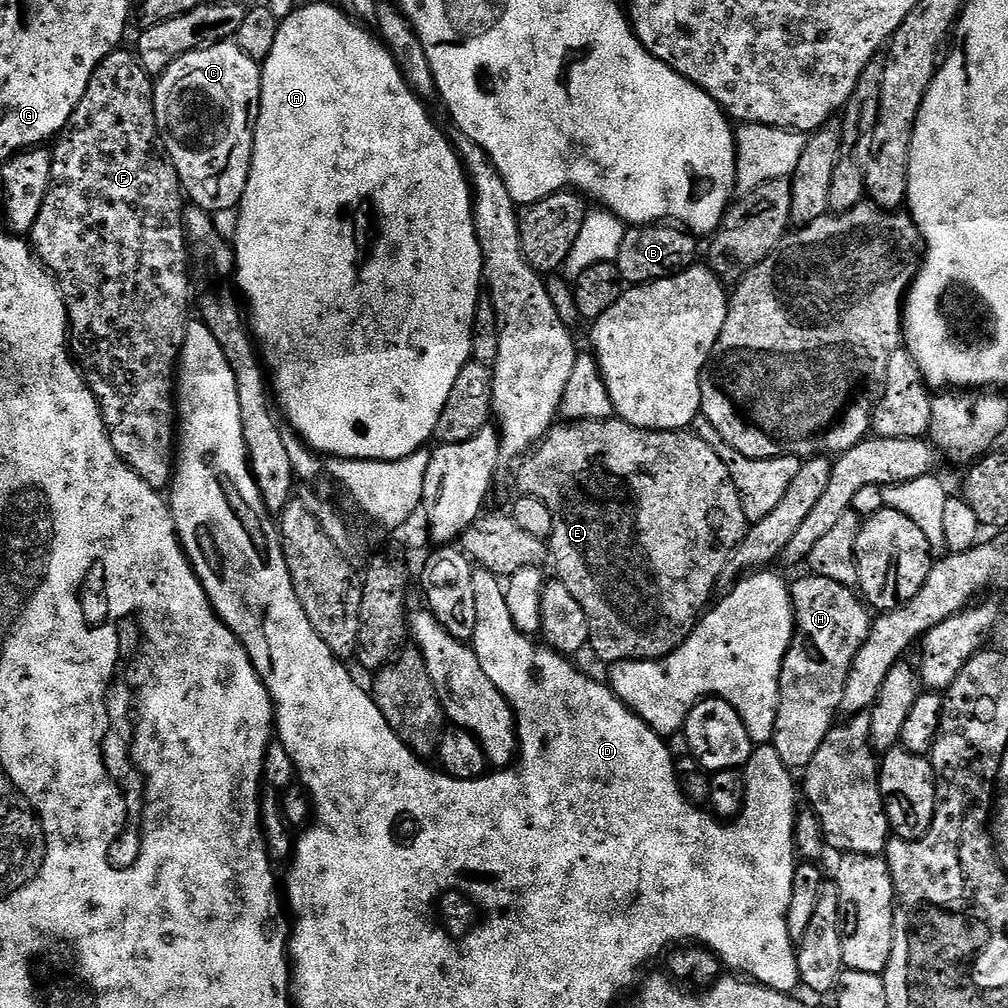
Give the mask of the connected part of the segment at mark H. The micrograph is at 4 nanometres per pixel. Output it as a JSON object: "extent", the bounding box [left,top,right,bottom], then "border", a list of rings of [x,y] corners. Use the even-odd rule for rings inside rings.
{"extent":[770,574,873,770],"border":[[[804,574],[801,580],[791,581],[790,591],[794,627],[780,671],[780,705],[770,744],[789,770],[803,770],[834,726],[846,678],[862,642],[866,642],[873,617],[868,616],[865,601],[853,589],[830,578]]]}

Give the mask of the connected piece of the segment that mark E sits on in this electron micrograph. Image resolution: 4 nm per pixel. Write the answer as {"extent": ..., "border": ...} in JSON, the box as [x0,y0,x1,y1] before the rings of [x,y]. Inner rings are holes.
{"extent":[516,418,750,666],"border":[[[613,418],[610,420],[578,420],[572,423],[557,423],[551,430],[544,435],[543,440],[536,445],[535,449],[523,457],[519,461],[520,469],[516,472],[516,484],[520,487],[521,493],[529,496],[536,496],[542,502],[546,502],[546,506],[550,506],[550,514],[554,518],[554,530],[550,537],[550,564],[556,567],[554,573],[555,579],[562,582],[562,586],[566,586],[566,590],[570,590],[571,596],[577,600],[578,606],[582,606],[582,611],[586,613],[586,622],[588,623],[588,648],[598,659],[604,663],[604,666],[611,666],[618,662],[626,662],[627,660],[661,660],[663,656],[668,656],[674,650],[678,650],[682,646],[682,642],[686,642],[686,638],[691,634],[693,628],[696,627],[702,613],[709,607],[710,599],[708,595],[717,591],[716,583],[722,574],[722,570],[726,566],[726,562],[730,558],[730,554],[738,543],[738,538],[748,533],[750,522],[744,513],[744,507],[740,501],[740,491],[736,488],[734,478],[730,474],[730,470],[726,466],[726,462],[722,462],[722,458],[718,458],[718,454],[714,454],[714,450],[710,446],[706,446],[706,442],[702,442],[702,438],[698,438],[695,432],[691,430],[681,430],[679,432],[650,432],[647,428],[639,428],[638,426],[630,426],[624,420]]]}

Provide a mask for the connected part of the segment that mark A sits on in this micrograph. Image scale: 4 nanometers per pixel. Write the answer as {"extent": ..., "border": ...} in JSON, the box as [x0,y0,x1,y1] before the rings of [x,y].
{"extent":[234,2,484,460],"border":[[[330,2],[330,4],[308,4],[308,5],[306,5],[306,6],[305,6],[305,8],[300,8],[300,9],[298,9],[298,10],[297,10],[297,12],[292,12],[292,13],[290,13],[290,14],[289,14],[289,16],[288,16],[288,17],[286,17],[286,18],[285,18],[285,17],[283,17],[283,19],[281,19],[281,20],[280,20],[280,29],[279,29],[279,30],[278,30],[278,38],[274,38],[274,50],[270,50],[270,54],[269,54],[269,55],[268,55],[268,57],[266,57],[266,59],[264,59],[264,60],[263,60],[263,61],[262,61],[262,94],[261,94],[261,95],[260,95],[260,113],[259,113],[259,114],[258,114],[258,122],[257,122],[257,123],[256,123],[256,133],[255,133],[255,134],[254,134],[254,150],[253,150],[253,151],[252,151],[252,165],[251,165],[251,166],[250,166],[250,174],[249,174],[249,175],[248,175],[248,181],[247,181],[247,182],[246,182],[246,190],[245,190],[245,191],[244,191],[244,193],[243,193],[243,194],[242,194],[242,198],[241,198],[241,199],[240,199],[240,203],[239,203],[239,205],[238,205],[238,213],[239,213],[239,212],[240,212],[240,217],[238,217],[238,218],[237,218],[237,220],[236,220],[236,244],[235,244],[235,240],[234,240],[234,277],[235,277],[235,276],[236,276],[236,280],[237,280],[237,282],[238,282],[238,283],[240,283],[240,288],[241,288],[241,290],[242,290],[242,291],[244,291],[244,296],[245,296],[245,297],[244,297],[244,296],[243,296],[243,299],[244,299],[244,300],[245,300],[245,301],[246,301],[246,308],[247,308],[247,311],[248,311],[248,312],[249,312],[249,313],[250,313],[250,328],[251,328],[251,331],[252,331],[252,332],[253,332],[253,333],[254,333],[254,336],[255,336],[255,339],[256,339],[256,340],[257,340],[257,341],[259,341],[259,344],[258,344],[258,348],[259,348],[259,351],[260,351],[260,352],[261,352],[261,353],[262,353],[262,360],[263,360],[263,363],[264,363],[264,364],[265,364],[265,365],[266,365],[266,372],[267,372],[267,375],[268,375],[268,376],[269,376],[269,377],[270,377],[270,388],[271,388],[271,391],[272,391],[272,392],[273,392],[273,393],[274,393],[274,400],[275,400],[275,403],[276,403],[276,404],[277,404],[277,405],[278,405],[278,408],[279,408],[279,411],[280,411],[280,412],[281,412],[281,413],[282,413],[282,416],[283,416],[283,412],[282,412],[282,411],[284,411],[284,416],[285,416],[285,418],[286,418],[286,419],[288,419],[288,425],[287,425],[287,427],[288,427],[288,428],[289,428],[289,429],[291,429],[291,431],[293,431],[293,432],[295,432],[295,433],[296,433],[296,435],[297,435],[297,436],[299,436],[299,437],[300,437],[300,439],[301,439],[301,440],[303,440],[303,441],[304,441],[304,443],[305,443],[305,444],[307,444],[307,445],[308,445],[308,447],[309,447],[309,448],[311,448],[311,449],[312,449],[312,451],[313,451],[313,452],[315,452],[315,453],[317,453],[317,454],[319,454],[319,455],[320,455],[320,456],[321,456],[321,457],[324,457],[324,458],[335,458],[335,459],[337,459],[337,460],[401,460],[401,459],[402,459],[402,458],[406,458],[406,457],[407,457],[407,456],[409,456],[409,455],[410,455],[410,454],[414,454],[414,453],[415,453],[415,452],[418,452],[418,451],[421,451],[421,449],[423,449],[423,448],[424,448],[424,447],[425,447],[425,445],[427,445],[427,444],[424,444],[424,443],[426,443],[426,442],[427,442],[427,440],[428,440],[428,439],[429,439],[429,440],[430,440],[430,441],[431,441],[431,440],[432,440],[432,439],[433,439],[433,437],[435,437],[435,434],[436,434],[436,427],[437,427],[437,426],[438,426],[438,418],[442,418],[442,410],[446,410],[446,398],[450,398],[450,390],[454,390],[454,382],[458,382],[458,374],[462,374],[462,366],[466,366],[466,365],[467,365],[467,364],[468,364],[468,363],[469,363],[469,362],[470,362],[470,361],[471,361],[471,360],[472,360],[472,327],[473,327],[473,326],[474,326],[474,322],[475,322],[475,321],[476,321],[476,310],[477,310],[477,307],[478,307],[478,305],[479,305],[479,304],[480,304],[480,303],[481,303],[481,300],[482,300],[482,297],[480,297],[480,292],[481,292],[481,296],[482,296],[482,281],[483,281],[483,280],[484,280],[484,259],[483,259],[483,258],[482,258],[482,250],[481,250],[481,249],[480,249],[480,243],[479,243],[479,242],[478,242],[478,234],[477,234],[477,233],[476,233],[476,231],[475,231],[475,230],[474,230],[474,218],[473,218],[473,217],[472,217],[472,186],[471,186],[471,184],[469,184],[469,183],[468,183],[468,174],[467,174],[467,172],[465,172],[465,171],[464,171],[464,164],[463,164],[463,163],[462,163],[462,161],[460,161],[460,156],[459,156],[459,154],[458,154],[458,153],[457,153],[457,152],[456,152],[456,148],[455,148],[455,146],[454,146],[454,145],[453,145],[453,144],[452,144],[452,142],[451,142],[451,139],[450,139],[450,136],[449,136],[449,133],[448,133],[448,132],[447,132],[447,131],[446,131],[446,132],[445,132],[445,133],[444,133],[444,132],[443,132],[443,130],[442,130],[442,129],[440,129],[440,128],[439,128],[439,126],[438,126],[438,125],[436,125],[436,120],[435,120],[435,118],[434,118],[434,117],[432,117],[432,116],[431,116],[431,114],[430,114],[430,113],[428,113],[428,108],[429,108],[429,105],[428,105],[428,104],[427,104],[427,103],[425,103],[425,101],[423,101],[423,100],[421,100],[421,99],[420,99],[420,97],[419,97],[419,96],[415,96],[415,95],[414,95],[414,93],[412,93],[412,88],[411,88],[411,87],[410,87],[410,86],[409,86],[409,85],[408,85],[408,82],[407,82],[407,80],[405,80],[405,79],[404,79],[404,75],[403,75],[403,74],[401,74],[401,73],[400,73],[400,67],[399,67],[399,66],[398,66],[398,65],[397,65],[397,64],[396,64],[396,59],[394,59],[394,57],[393,57],[393,56],[392,56],[392,52],[391,52],[391,51],[390,51],[390,50],[389,50],[389,48],[388,48],[388,47],[387,47],[387,46],[385,46],[385,44],[384,44],[384,42],[383,42],[383,40],[381,40],[381,39],[379,39],[379,38],[377,38],[377,37],[376,37],[376,36],[375,36],[375,35],[373,35],[373,33],[372,33],[372,36],[373,36],[373,37],[372,37],[372,36],[371,36],[371,34],[370,34],[370,33],[368,33],[368,32],[367,32],[367,30],[369,30],[369,29],[368,29],[368,28],[367,28],[367,27],[364,27],[364,26],[361,26],[361,25],[360,25],[360,24],[359,24],[359,23],[357,23],[357,21],[355,21],[355,20],[352,20],[352,19],[351,19],[351,18],[350,18],[350,17],[348,17],[348,16],[347,16],[347,15],[346,15],[346,14],[345,14],[345,13],[344,13],[344,12],[343,12],[343,10],[341,10],[341,9],[340,9],[340,8],[339,8],[339,7],[337,7],[337,5],[336,5],[336,4],[335,4],[335,3],[332,3],[332,2]]]}

